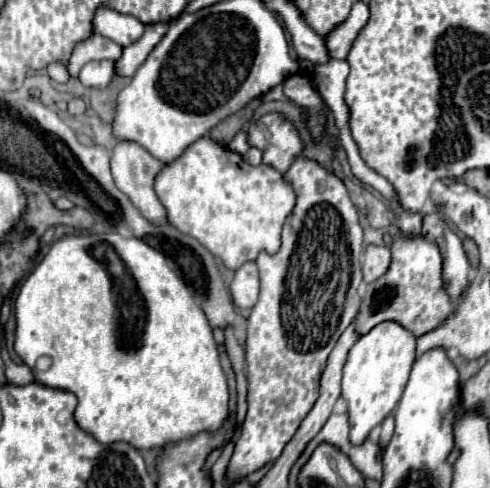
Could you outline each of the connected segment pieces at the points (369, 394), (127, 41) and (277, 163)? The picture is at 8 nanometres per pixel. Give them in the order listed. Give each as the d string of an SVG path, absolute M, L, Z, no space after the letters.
M381 323L357 339L353 349L349 351L345 369L343 369L343 399L347 401L347 417L349 417L349 441L353 445L361 445L369 433L383 423L383 419L393 411L399 403L401 393L407 385L411 365L415 361L415 335L409 335L397 323Z
M105 7L97 11L93 25L95 25L95 33L119 43L121 47L133 45L145 31L145 25L133 15L121 15Z
M277 113L263 115L257 123L251 123L247 133L249 143L263 151L263 163L271 165L279 173L287 171L289 163L303 147L297 129Z

